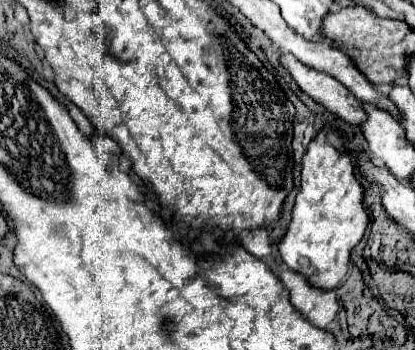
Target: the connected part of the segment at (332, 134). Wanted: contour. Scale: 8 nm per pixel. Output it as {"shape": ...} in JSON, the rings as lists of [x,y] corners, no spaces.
{"shape":[[[325,127],[307,145],[293,217],[279,243],[281,259],[289,269],[301,273],[313,287],[335,289],[347,275],[349,253],[361,241],[367,225],[369,215],[363,205],[363,187],[355,179],[353,157],[345,147],[343,131]]]}

